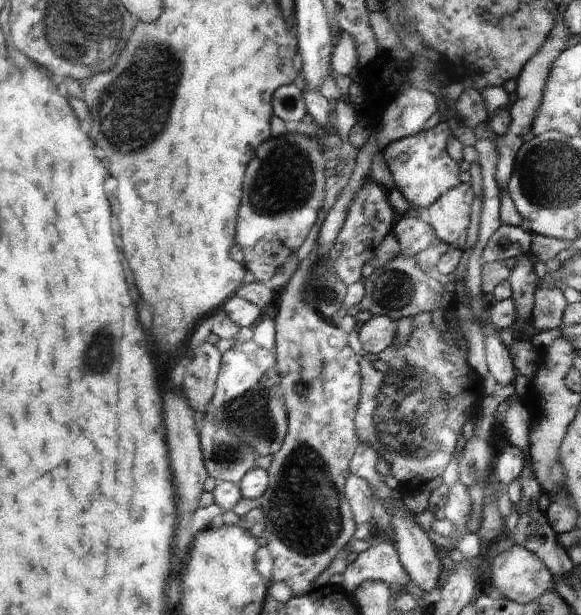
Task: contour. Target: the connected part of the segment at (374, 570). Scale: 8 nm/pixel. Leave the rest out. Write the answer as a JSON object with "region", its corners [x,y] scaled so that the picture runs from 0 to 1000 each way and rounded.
{"region":[[[642,881],[630,896],[616,899],[616,904],[611,911],[596,920],[596,927],[589,933],[589,950],[590,956],[596,956],[599,961],[608,963],[623,950],[623,946],[633,945],[661,945],[670,953],[675,950],[688,950],[694,956],[702,950],[706,938],[702,932],[695,927],[695,922],[690,919],[685,898],[676,883],[668,881]]]}

